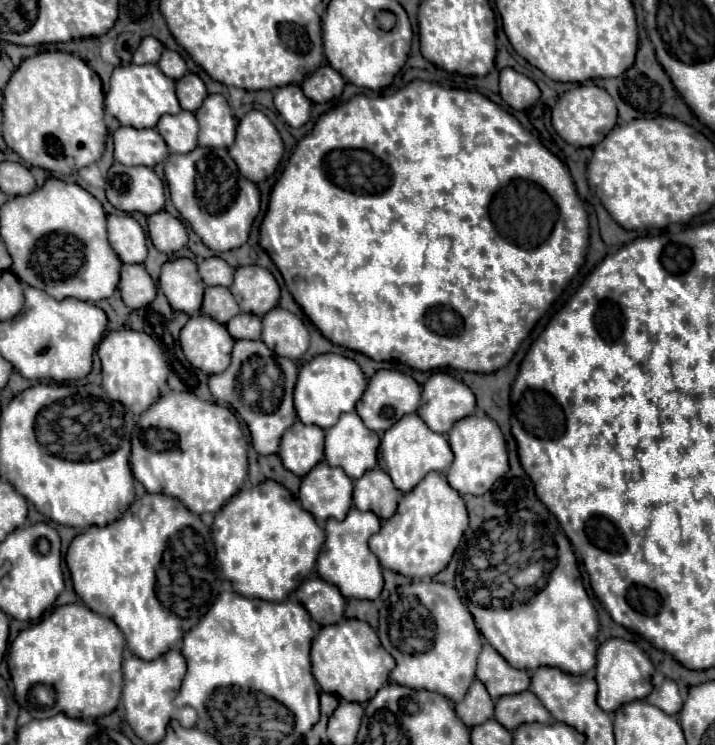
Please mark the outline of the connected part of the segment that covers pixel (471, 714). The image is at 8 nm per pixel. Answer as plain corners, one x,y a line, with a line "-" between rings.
475,680
469,686
465,698
455,704
457,716
469,728
473,728
473,726
483,724
485,720
489,720
493,716
493,708
495,708
495,702
491,700
491,696
487,694
485,686
479,680

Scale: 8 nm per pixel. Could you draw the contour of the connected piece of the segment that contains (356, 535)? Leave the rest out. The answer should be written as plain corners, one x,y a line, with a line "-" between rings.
355,506
347,512
345,520
327,520
325,524
327,540
317,556
317,572
325,582
335,584
345,598
375,600
383,590
379,560
367,546
369,536
377,534
379,528
379,518
373,512
359,512

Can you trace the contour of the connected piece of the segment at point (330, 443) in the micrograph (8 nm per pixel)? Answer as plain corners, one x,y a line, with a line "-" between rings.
347,412
333,428
325,430
325,462
343,468
357,480
377,468
379,442
379,436
355,412

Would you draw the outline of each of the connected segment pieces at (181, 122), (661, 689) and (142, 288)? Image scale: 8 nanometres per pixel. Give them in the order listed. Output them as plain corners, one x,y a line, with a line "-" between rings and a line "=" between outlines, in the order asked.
179,112
175,116
163,116
157,124
157,132
163,136
171,152
187,154
197,148
197,120
193,112
=
665,678
659,686
653,688
653,692
647,696
647,702
661,708
667,714
679,714
679,710
683,708
683,698
679,696
679,688
669,678
=
123,264
119,292
129,308
139,310
155,300
157,288
143,264

